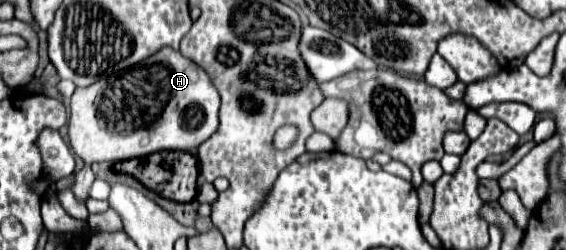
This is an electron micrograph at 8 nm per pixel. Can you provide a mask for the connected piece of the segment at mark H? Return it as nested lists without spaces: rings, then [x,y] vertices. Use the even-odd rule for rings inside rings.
[[[161,49],[147,57],[139,65],[125,69],[119,75],[105,77],[93,85],[77,87],[71,97],[69,115],[69,141],[71,149],[89,165],[95,161],[125,161],[145,157],[155,151],[185,151],[195,153],[197,147],[207,141],[219,127],[219,93],[211,85],[211,79],[195,63],[187,61],[179,51]]]

